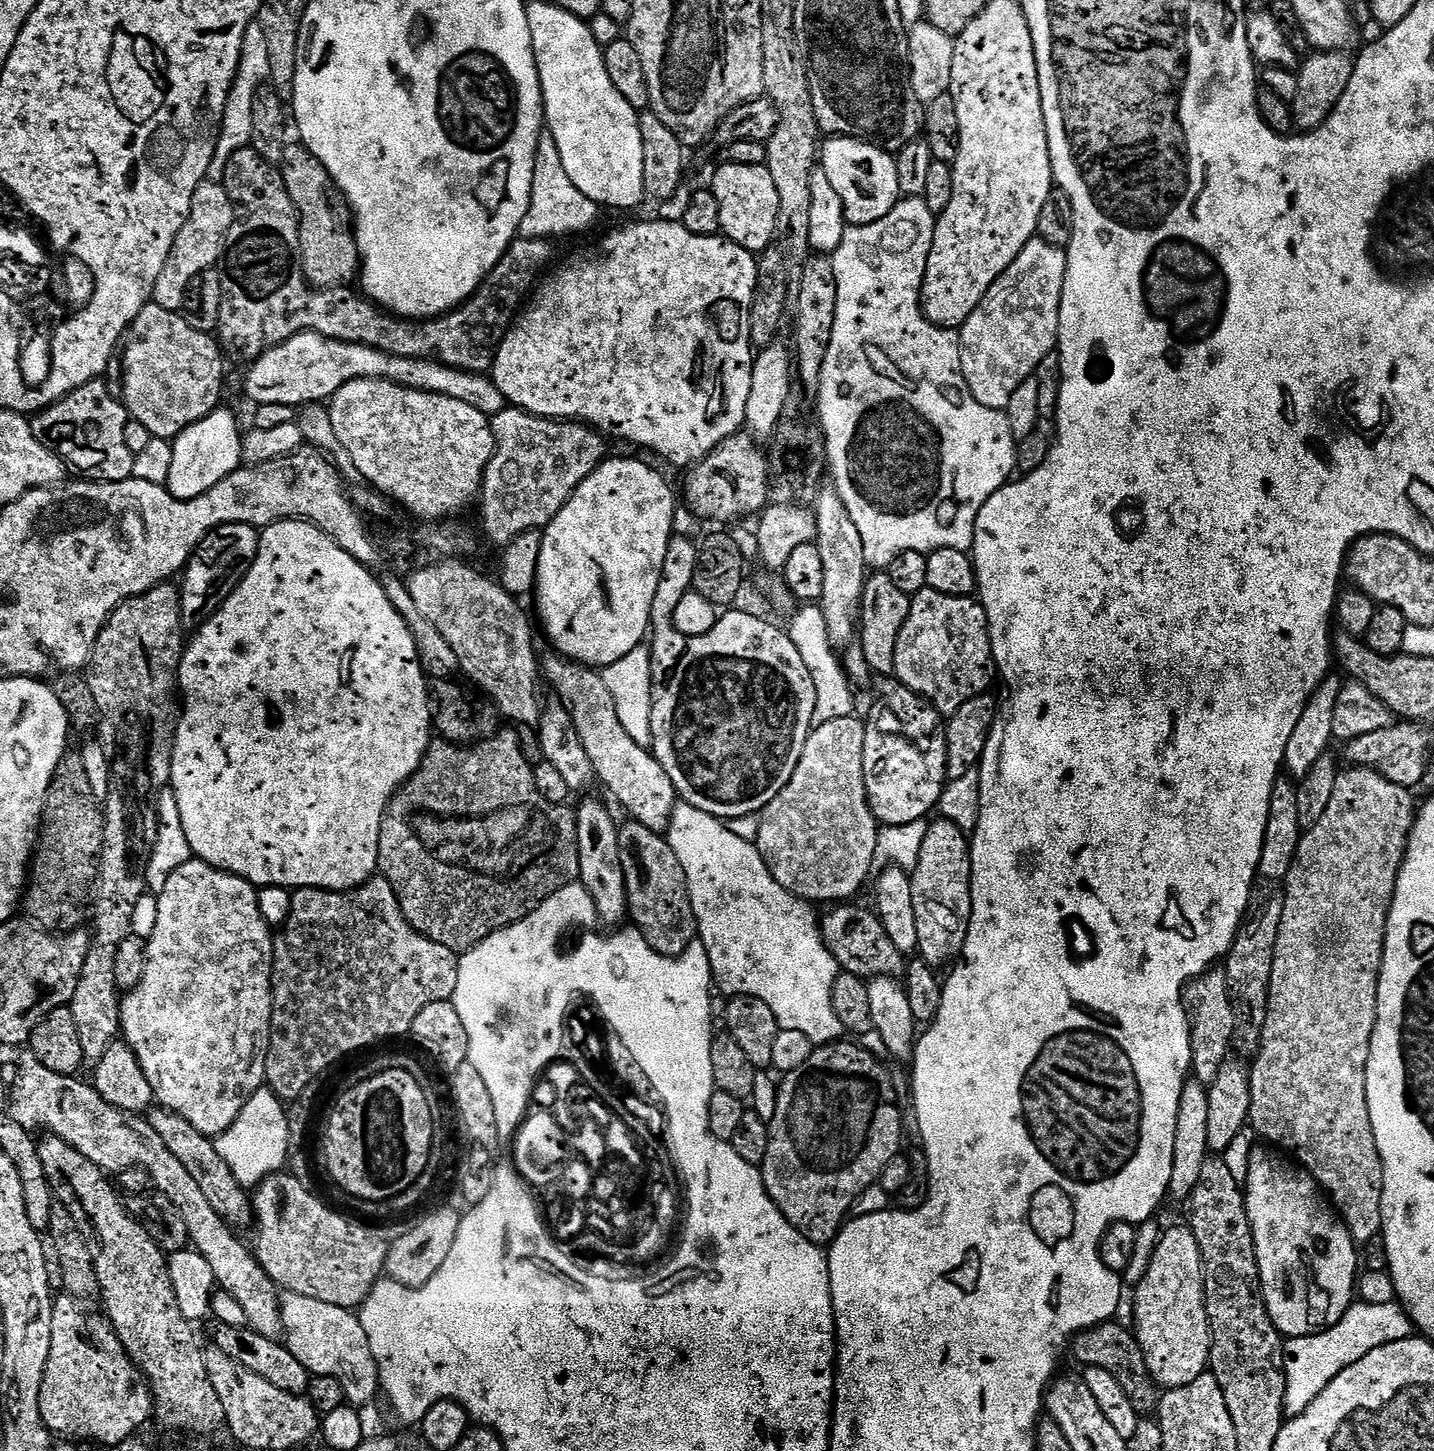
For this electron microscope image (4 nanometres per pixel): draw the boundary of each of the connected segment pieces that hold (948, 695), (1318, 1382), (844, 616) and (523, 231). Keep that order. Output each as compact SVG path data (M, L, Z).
M929 587L913 596L910 614L902 625L902 634L898 634L898 646L894 646L894 676L944 718L956 713L970 698L985 695L998 673L986 610L979 599L938 594Z
M1356 1302L1344 1313L1342 1319L1335 1321L1327 1330L1317 1330L1312 1336L1291 1337L1284 1346L1285 1417L1302 1414L1306 1406L1310 1406L1310 1402L1322 1394L1322 1390L1342 1369L1370 1354L1370 1350L1390 1342L1409 1339L1413 1332L1412 1320L1399 1303L1370 1306Z
M821 487L816 496L814 515L814 542L818 546L823 567L822 598L818 604L824 610L826 630L830 630L833 648L844 650L853 643L858 632L860 600L864 596L864 581L868 579L870 569L862 550L862 534L858 534L858 526L854 526L854 518L850 518L850 510L846 510L846 504L836 493L835 487Z
M546 130L540 133L538 150L534 158L534 182L530 194L530 206L526 210L526 218L522 218L519 235L526 240L555 241L555 236L576 236L584 232L602 213L601 205L594 203L574 182L570 182L570 174L566 174L566 166L562 166L562 158L558 154L558 146L554 146L554 138Z

